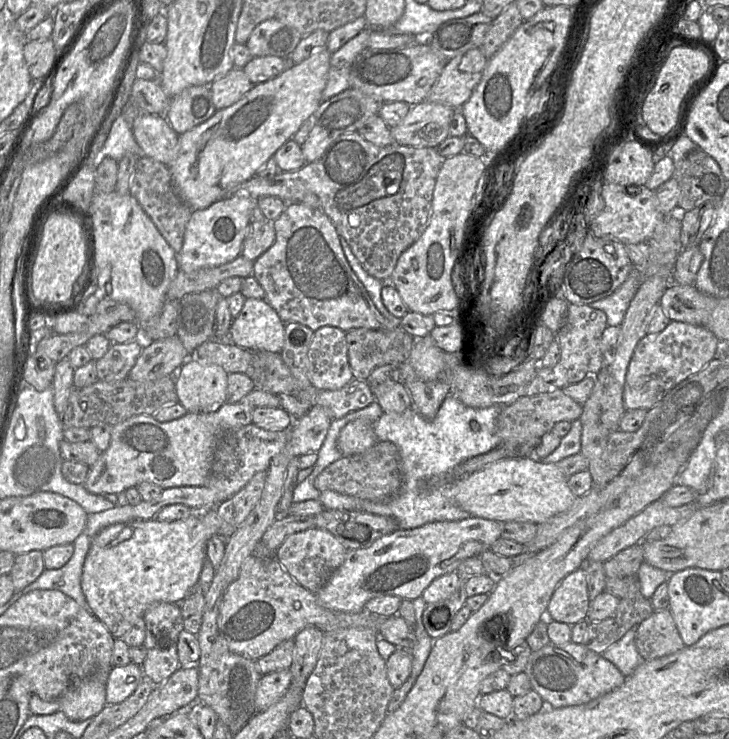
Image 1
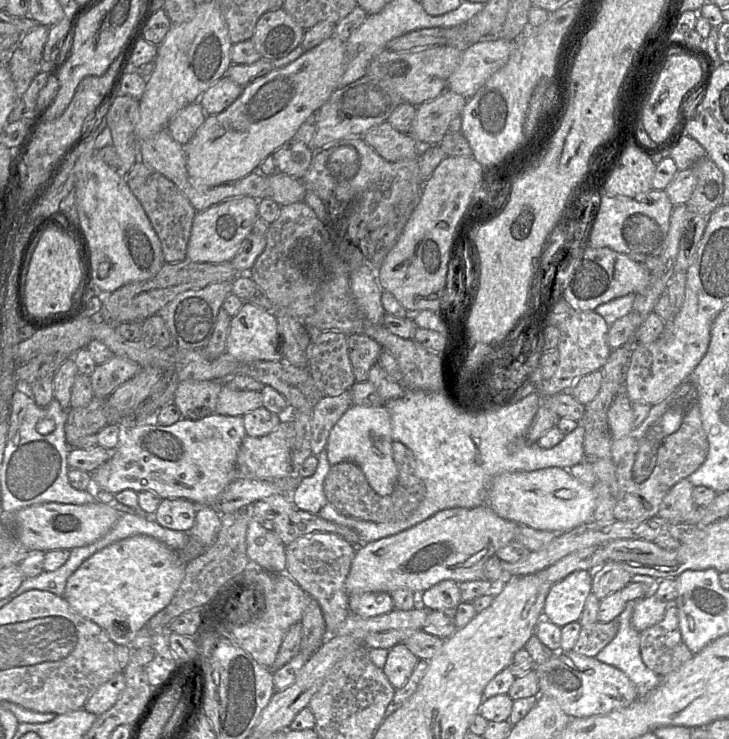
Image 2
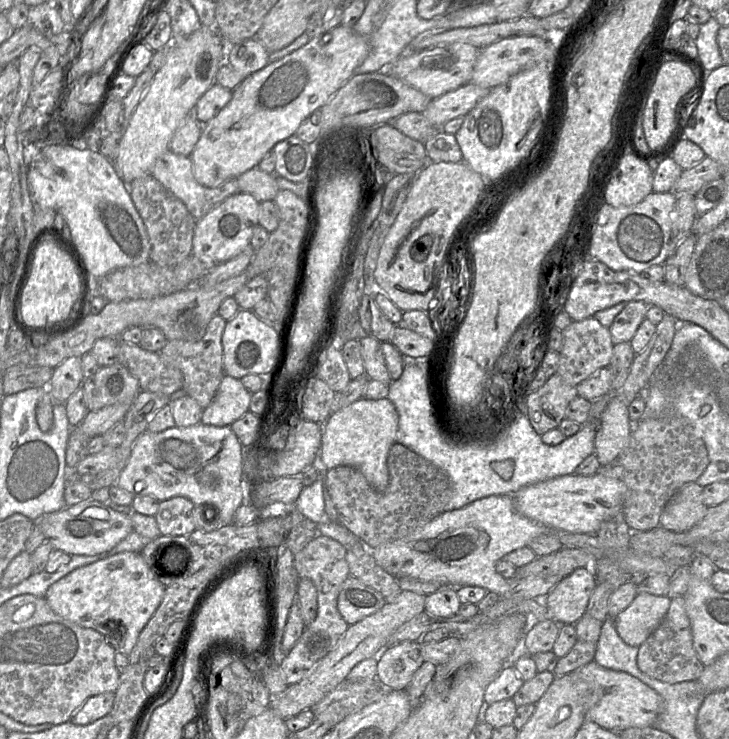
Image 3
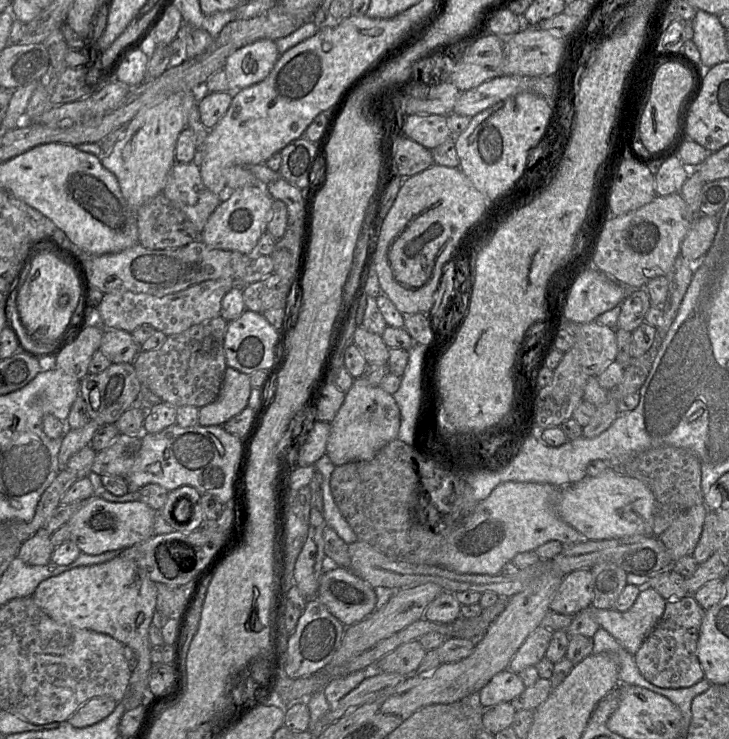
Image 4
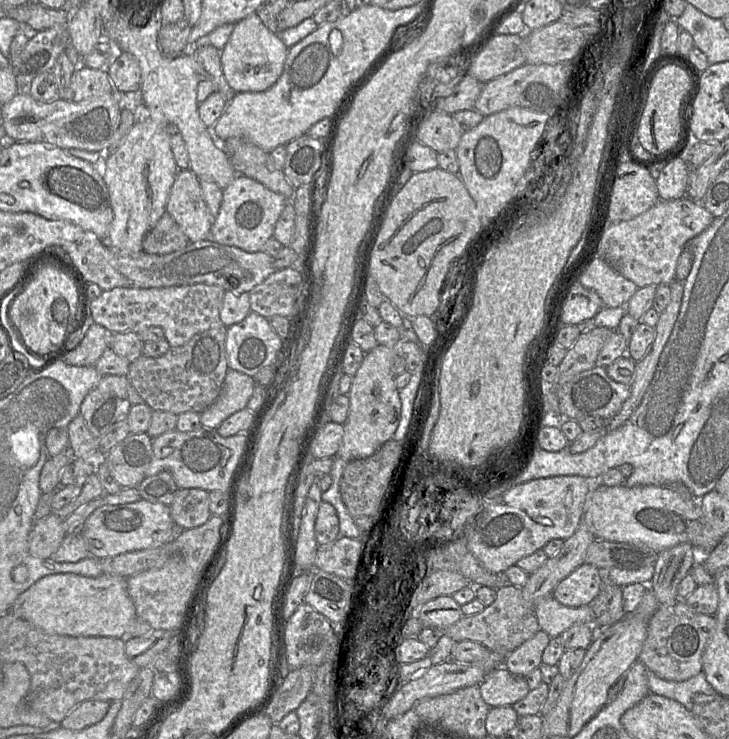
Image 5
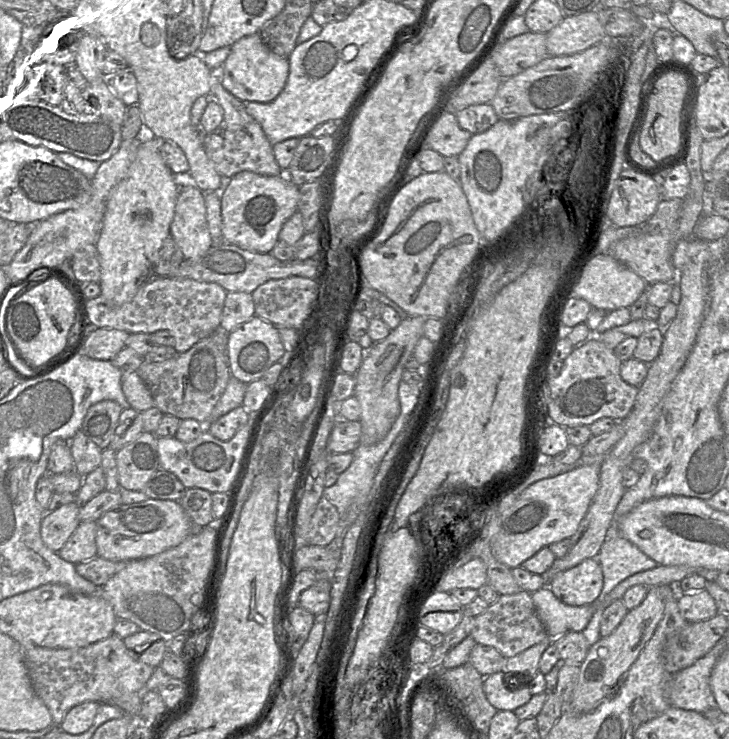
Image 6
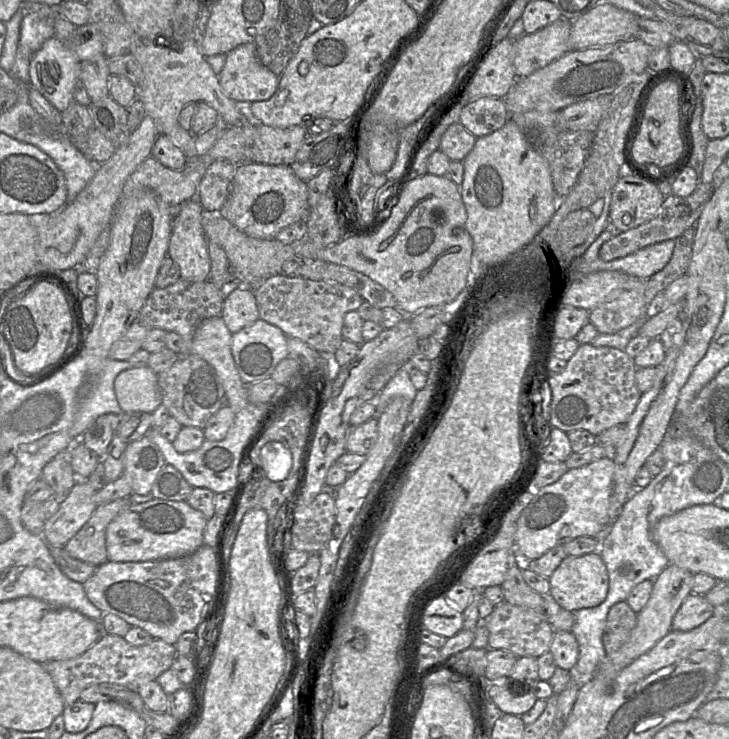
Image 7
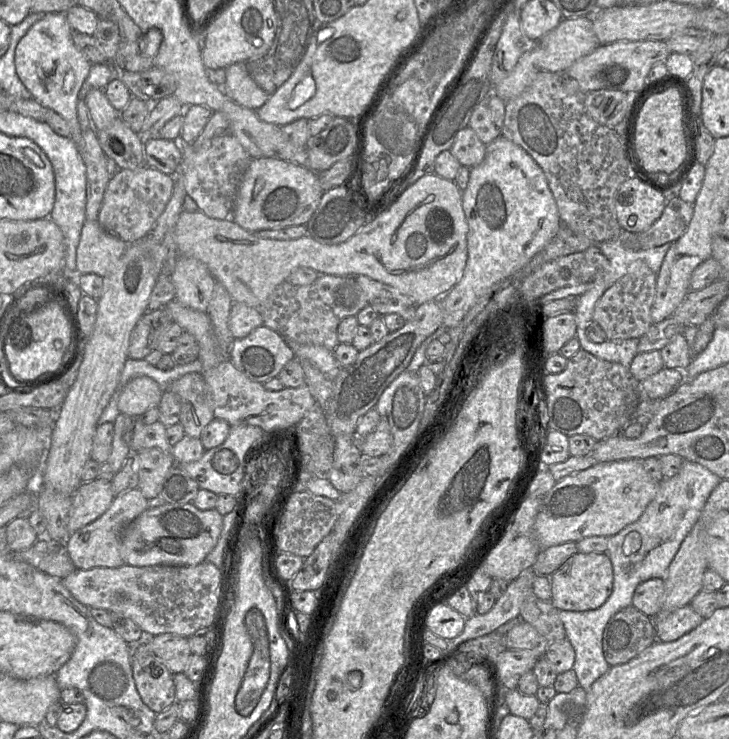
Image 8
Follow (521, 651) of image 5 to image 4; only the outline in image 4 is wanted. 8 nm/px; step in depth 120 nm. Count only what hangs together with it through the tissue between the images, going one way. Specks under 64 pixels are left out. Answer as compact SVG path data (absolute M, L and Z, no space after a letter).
M538 626L523 642L511 659L508 669L519 673L528 666L535 666L549 646L553 631L545 626Z

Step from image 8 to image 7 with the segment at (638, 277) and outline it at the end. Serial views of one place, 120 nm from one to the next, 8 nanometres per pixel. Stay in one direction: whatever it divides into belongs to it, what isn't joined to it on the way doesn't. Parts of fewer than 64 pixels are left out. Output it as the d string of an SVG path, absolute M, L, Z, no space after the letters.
M625 291L614 301L589 311L589 322L600 334L613 334L644 317L646 308L645 292Z

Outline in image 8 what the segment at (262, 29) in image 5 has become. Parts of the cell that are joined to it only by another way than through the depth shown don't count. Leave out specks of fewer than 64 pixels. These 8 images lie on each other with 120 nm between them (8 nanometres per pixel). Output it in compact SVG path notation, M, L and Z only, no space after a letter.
M237 62L227 66L225 74L226 81L222 90L237 104L251 110L257 110L269 99L269 95L249 75L245 62Z

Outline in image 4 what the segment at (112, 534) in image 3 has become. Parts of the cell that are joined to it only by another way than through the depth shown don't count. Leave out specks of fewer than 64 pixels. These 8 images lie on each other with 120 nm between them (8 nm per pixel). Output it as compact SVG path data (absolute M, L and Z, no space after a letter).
M94 496L83 502L67 522L71 531L70 540L83 554L88 555L123 550L154 535L153 525L156 513L156 510L141 501L114 503L105 501L100 496Z

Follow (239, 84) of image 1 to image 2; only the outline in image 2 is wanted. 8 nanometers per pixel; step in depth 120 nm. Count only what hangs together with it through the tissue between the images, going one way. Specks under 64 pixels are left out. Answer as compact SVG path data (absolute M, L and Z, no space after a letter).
M223 76L201 94L199 103L207 115L219 114L240 96L242 89L229 77Z

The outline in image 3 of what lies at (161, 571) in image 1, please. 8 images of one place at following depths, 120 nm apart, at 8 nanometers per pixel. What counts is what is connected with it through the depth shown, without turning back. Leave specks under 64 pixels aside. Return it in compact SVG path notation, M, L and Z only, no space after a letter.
M127 551L75 569L53 583L44 599L55 614L99 632L116 652L128 656L160 605L165 589L142 555Z

